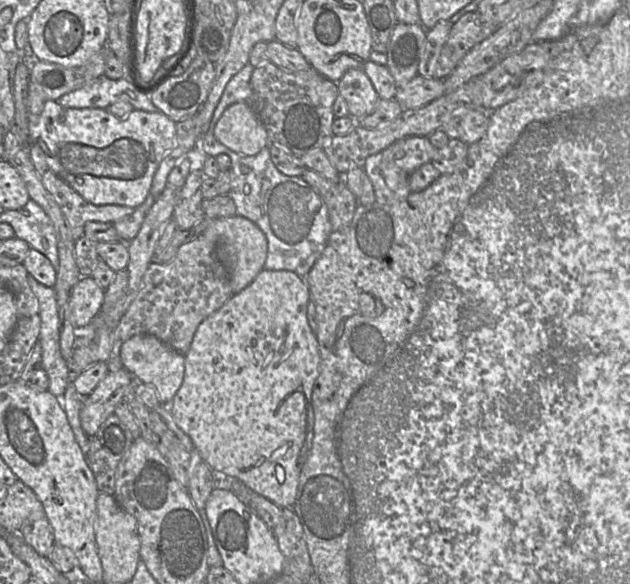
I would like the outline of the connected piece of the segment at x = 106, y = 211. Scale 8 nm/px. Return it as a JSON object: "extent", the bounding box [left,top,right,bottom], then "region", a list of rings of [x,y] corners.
{"extent":[30,146,136,243],"region":[[[33,146],[30,156],[44,188],[60,207],[74,243],[84,236],[84,226],[87,223],[114,223],[134,213],[136,208],[132,207],[87,202],[49,169],[39,147]]]}

